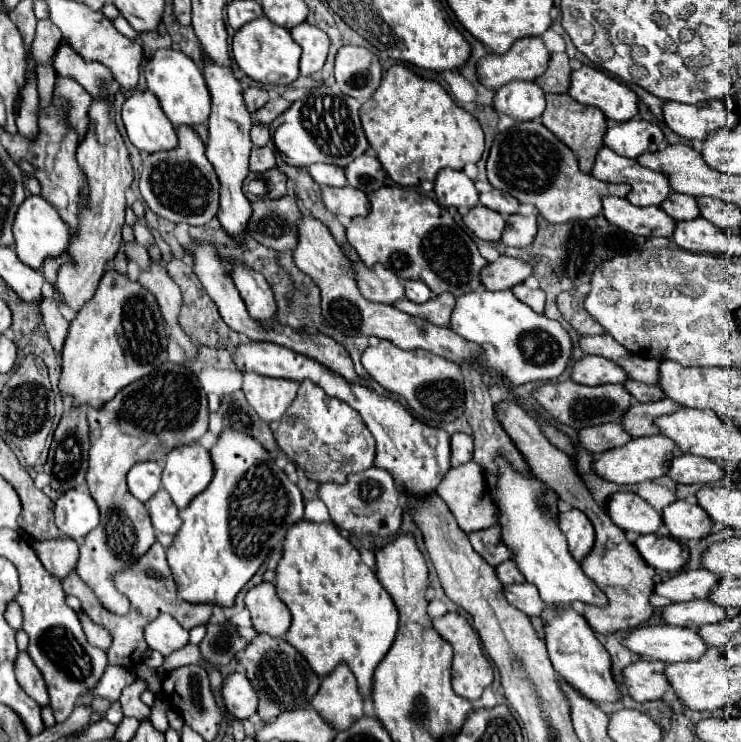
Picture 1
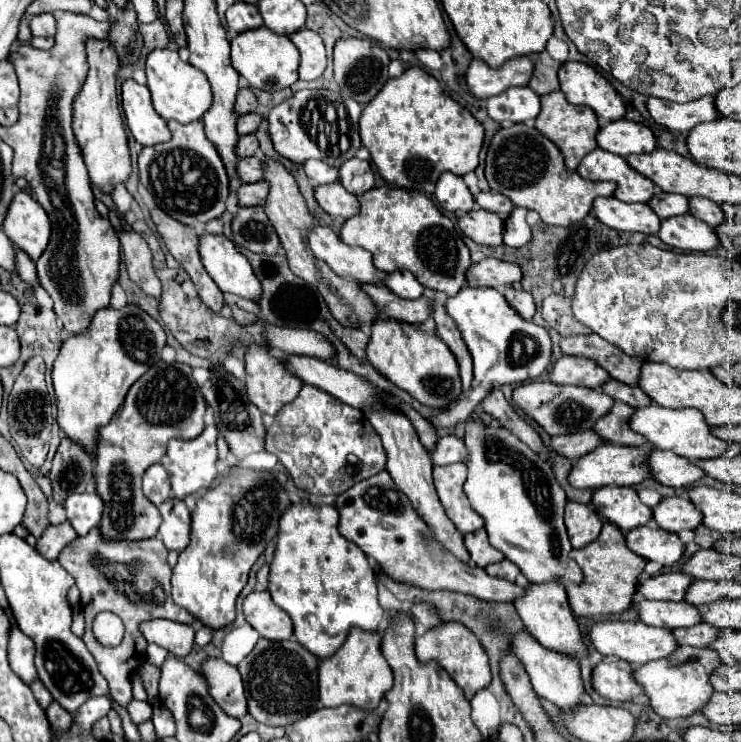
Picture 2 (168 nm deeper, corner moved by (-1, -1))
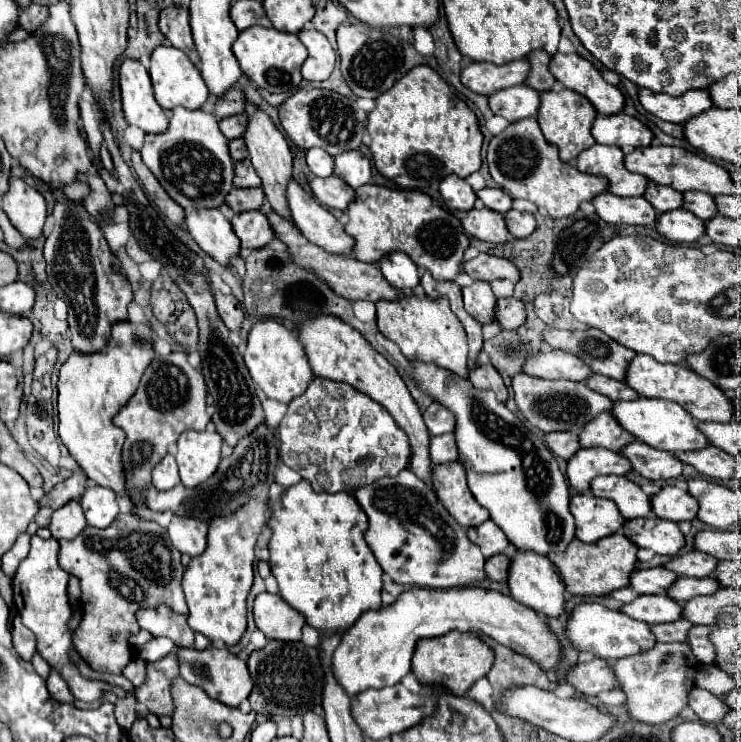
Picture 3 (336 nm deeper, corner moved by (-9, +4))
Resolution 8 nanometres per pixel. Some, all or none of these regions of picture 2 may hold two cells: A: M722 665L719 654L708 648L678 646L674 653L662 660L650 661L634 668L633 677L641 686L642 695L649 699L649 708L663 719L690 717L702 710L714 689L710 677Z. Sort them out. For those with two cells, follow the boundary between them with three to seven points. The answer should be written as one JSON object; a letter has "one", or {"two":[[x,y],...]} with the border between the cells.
{"A":"one"}

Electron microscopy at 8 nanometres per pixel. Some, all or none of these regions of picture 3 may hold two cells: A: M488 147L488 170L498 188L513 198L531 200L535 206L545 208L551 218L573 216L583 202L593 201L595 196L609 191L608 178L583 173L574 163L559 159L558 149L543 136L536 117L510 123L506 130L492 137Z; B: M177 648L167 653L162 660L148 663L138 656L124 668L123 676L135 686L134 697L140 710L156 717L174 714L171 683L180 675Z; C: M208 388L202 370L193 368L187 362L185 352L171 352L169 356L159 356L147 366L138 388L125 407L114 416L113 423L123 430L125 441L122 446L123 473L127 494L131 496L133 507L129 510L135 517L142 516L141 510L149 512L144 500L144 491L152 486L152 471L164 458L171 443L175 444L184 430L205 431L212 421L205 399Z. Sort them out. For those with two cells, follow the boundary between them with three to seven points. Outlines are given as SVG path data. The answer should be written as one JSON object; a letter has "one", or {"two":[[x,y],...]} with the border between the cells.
{"A":"one","B":{"two":[[147,662],[145,681],[136,688]]},"C":"one"}

